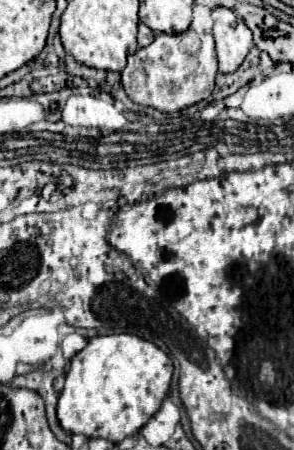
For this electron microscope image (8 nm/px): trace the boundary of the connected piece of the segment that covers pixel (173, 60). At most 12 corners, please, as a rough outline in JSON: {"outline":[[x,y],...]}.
{"outline":[[159,33],[121,71],[135,103],[173,113],[215,87],[213,35]]}

